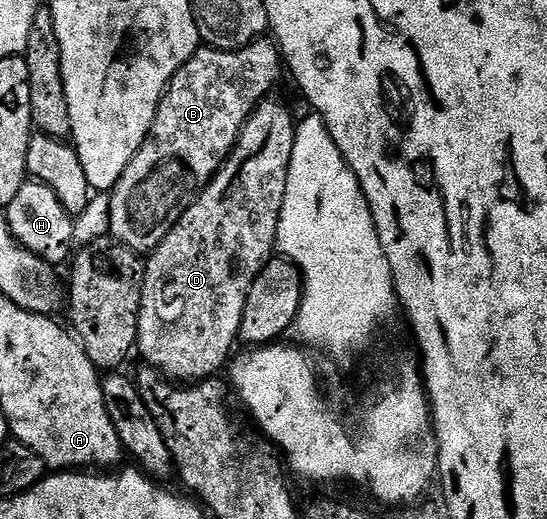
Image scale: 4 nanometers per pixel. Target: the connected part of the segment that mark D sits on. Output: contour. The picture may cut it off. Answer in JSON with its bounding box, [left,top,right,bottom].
[135,98,297,385]

